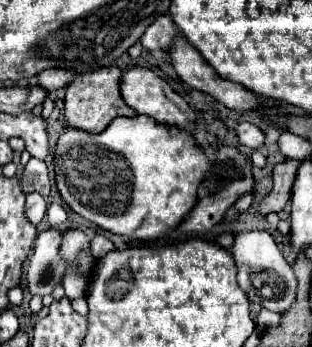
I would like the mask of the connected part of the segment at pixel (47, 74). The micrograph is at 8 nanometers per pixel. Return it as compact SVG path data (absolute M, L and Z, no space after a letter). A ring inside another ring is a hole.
M46 69L38 75L38 85L46 91L52 91L52 89L66 87L70 79L72 79L72 73L66 69Z

